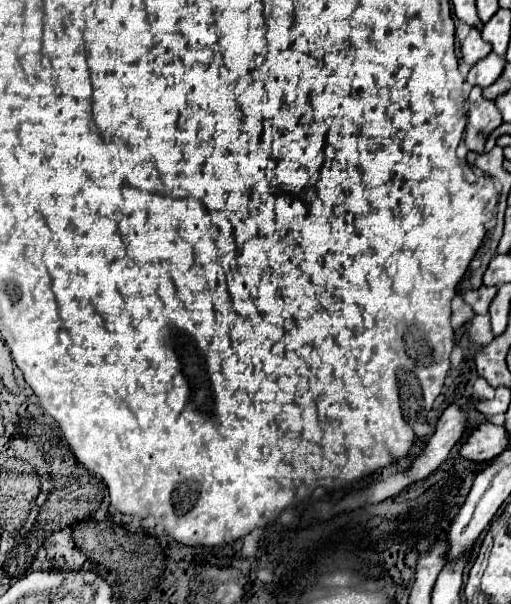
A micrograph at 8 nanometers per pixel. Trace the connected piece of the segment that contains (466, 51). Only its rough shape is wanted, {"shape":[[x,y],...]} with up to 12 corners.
{"shape":[[470,27],[462,43],[462,59],[468,65],[486,57],[492,47]]}

